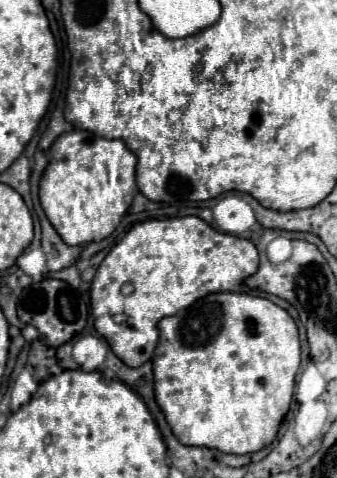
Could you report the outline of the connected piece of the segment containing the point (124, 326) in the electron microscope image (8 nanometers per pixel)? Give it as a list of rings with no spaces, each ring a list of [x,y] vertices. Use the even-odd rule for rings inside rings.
[[[172,217],[172,219],[148,219],[134,224],[126,237],[106,255],[100,263],[96,277],[90,287],[90,303],[94,315],[96,331],[108,341],[110,349],[118,359],[128,367],[140,367],[152,359],[158,345],[158,323],[164,317],[176,315],[180,309],[186,309],[200,297],[218,291],[232,291],[238,283],[258,271],[258,249],[252,241],[220,233],[206,225],[200,217]],[[132,283],[134,291],[122,295],[122,285]]]

